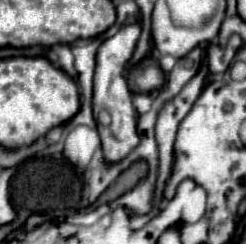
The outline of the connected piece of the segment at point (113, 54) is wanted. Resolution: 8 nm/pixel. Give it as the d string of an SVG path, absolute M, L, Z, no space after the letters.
M137 23L125 25L117 35L109 37L107 41L101 43L97 51L97 69L95 69L95 87L93 87L93 113L95 117L99 113L109 113L111 121L107 125L97 123L97 131L101 137L101 147L103 147L103 159L107 163L119 163L125 159L137 145L139 145L139 135L137 135L137 123L135 123L135 107L131 101L131 93L127 89L127 81L123 77L125 63L133 57L135 45L139 41L141 27Z

